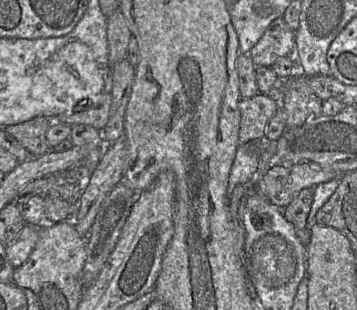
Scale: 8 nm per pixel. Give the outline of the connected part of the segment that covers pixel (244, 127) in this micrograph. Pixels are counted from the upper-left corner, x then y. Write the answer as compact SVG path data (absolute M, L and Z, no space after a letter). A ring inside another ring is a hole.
M257 94L251 98L241 98L239 145L266 139L266 128L270 119L281 107L274 94Z

